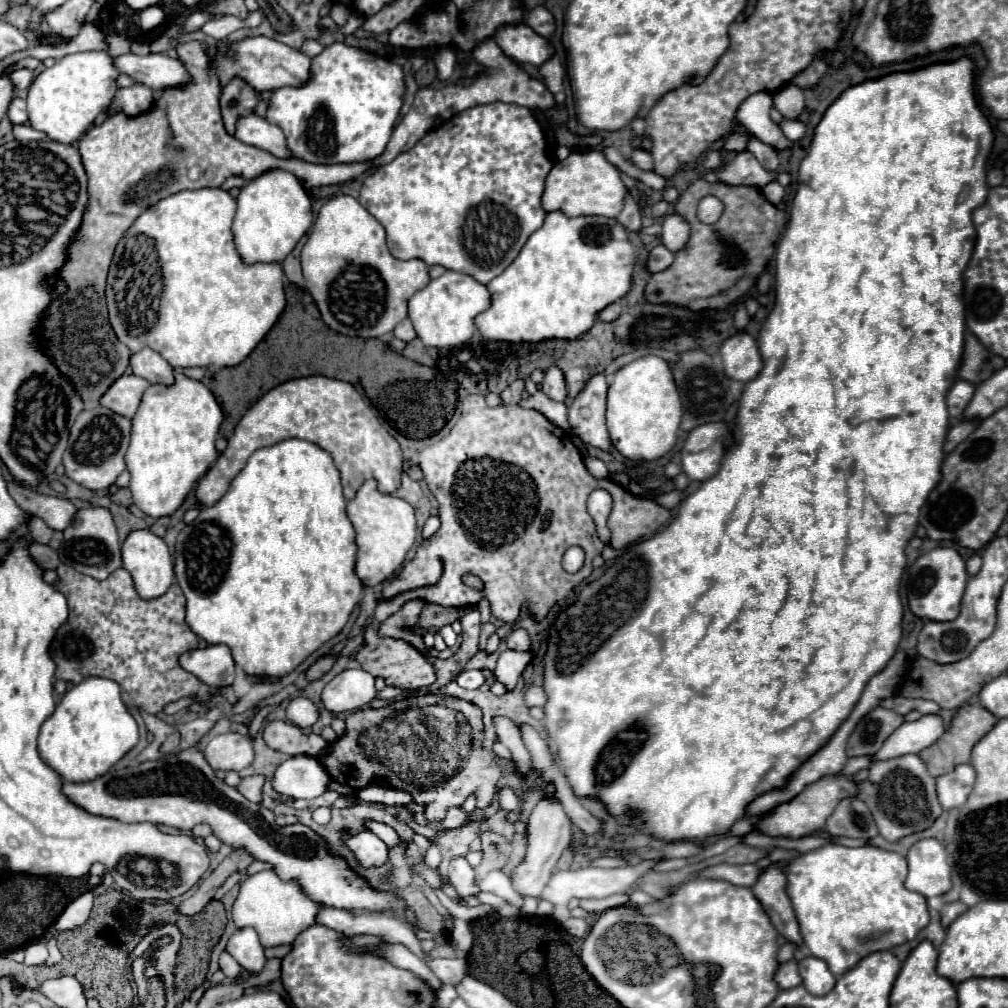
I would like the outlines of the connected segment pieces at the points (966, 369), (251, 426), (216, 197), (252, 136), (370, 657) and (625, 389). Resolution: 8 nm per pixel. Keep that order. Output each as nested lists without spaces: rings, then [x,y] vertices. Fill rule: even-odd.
[[[971,332],[965,334],[965,354],[963,354],[963,364],[959,368],[961,380],[981,384],[1003,366],[1005,360],[1001,356],[989,352]]]
[[[307,376],[275,386],[245,412],[219,460],[199,480],[197,500],[203,506],[211,506],[213,502],[217,502],[255,450],[273,446],[285,438],[301,438],[325,448],[333,456],[335,466],[341,472],[343,492],[347,500],[351,500],[363,486],[363,482],[371,478],[379,482],[379,490],[385,494],[393,494],[401,486],[401,446],[381,424],[377,410],[369,406],[349,382],[327,376]]]
[[[203,188],[203,190],[183,190],[177,192],[169,198],[159,200],[155,206],[147,208],[135,222],[133,226],[125,232],[121,242],[115,248],[113,264],[109,268],[109,278],[107,278],[107,306],[109,306],[109,322],[117,334],[117,338],[131,350],[139,352],[143,348],[153,348],[157,350],[173,368],[189,368],[189,366],[237,366],[241,364],[251,350],[263,340],[263,336],[271,330],[275,320],[285,308],[285,292],[283,292],[283,270],[279,262],[273,264],[243,264],[235,244],[233,244],[233,234],[231,234],[231,222],[235,216],[235,198],[221,190],[221,188]]]
[[[255,114],[241,116],[237,120],[235,138],[265,152],[271,152],[277,158],[291,158],[289,150],[285,150],[285,136],[281,134],[281,130],[277,130],[277,126],[269,126],[265,118],[259,118]]]
[[[523,380],[511,382],[499,394],[501,404],[495,408],[489,408],[485,404],[483,396],[479,396],[479,394],[467,396],[463,400],[463,412],[461,412],[457,424],[453,426],[453,430],[443,440],[439,440],[431,446],[425,446],[419,452],[419,466],[423,470],[425,482],[439,502],[441,528],[430,538],[424,539],[419,544],[413,560],[409,560],[401,568],[401,572],[391,582],[387,582],[383,586],[383,590],[381,590],[383,598],[391,598],[391,600],[383,600],[375,606],[373,638],[369,638],[369,630],[367,630],[365,632],[367,646],[363,646],[355,656],[355,660],[361,664],[361,668],[365,672],[385,678],[387,684],[393,684],[393,686],[399,686],[405,690],[417,690],[417,688],[425,688],[435,682],[433,666],[419,652],[415,652],[409,644],[397,644],[393,638],[381,638],[377,634],[379,624],[385,618],[389,618],[391,614],[395,614],[397,608],[409,600],[421,598],[431,604],[447,604],[447,606],[455,606],[455,608],[461,608],[461,606],[465,608],[465,606],[479,604],[481,600],[489,600],[491,614],[503,622],[515,622],[519,618],[521,606],[525,602],[529,602],[531,614],[537,620],[545,618],[557,600],[565,598],[581,580],[585,580],[591,574],[591,570],[593,570],[591,560],[597,554],[601,554],[601,550],[603,550],[603,542],[597,536],[595,522],[589,516],[587,506],[585,506],[587,496],[595,488],[605,488],[613,496],[609,530],[611,530],[611,546],[617,550],[641,540],[643,524],[645,524],[645,536],[653,536],[653,532],[657,532],[661,526],[665,526],[671,518],[669,510],[661,508],[653,498],[635,496],[635,494],[627,492],[623,486],[619,486],[617,482],[607,480],[607,478],[605,480],[593,478],[587,472],[579,450],[575,448],[575,444],[571,442],[571,438],[565,430],[553,426],[541,412],[527,410],[527,408],[519,406],[523,390],[525,390]],[[569,546],[579,546],[585,552],[585,564],[575,574],[565,572],[561,566],[561,558]],[[465,574],[479,576],[485,584],[485,590],[475,592],[469,586],[465,586],[461,582],[461,578]]]
[[[643,356],[613,374],[607,392],[607,428],[613,448],[625,458],[655,460],[667,454],[675,446],[681,416],[681,398],[671,368],[663,358]]]

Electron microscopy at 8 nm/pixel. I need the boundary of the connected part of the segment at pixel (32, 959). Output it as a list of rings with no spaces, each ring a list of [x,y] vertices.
[[[35,942],[25,948],[25,964],[41,966],[47,960],[47,956],[49,956],[49,952],[47,952],[45,942]]]

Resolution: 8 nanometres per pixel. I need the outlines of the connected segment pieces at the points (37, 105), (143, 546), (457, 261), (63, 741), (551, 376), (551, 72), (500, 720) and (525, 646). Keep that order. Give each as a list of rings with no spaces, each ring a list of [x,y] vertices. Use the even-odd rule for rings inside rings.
[[[79,52],[65,56],[51,68],[43,68],[27,94],[29,124],[35,130],[45,132],[51,140],[61,144],[77,142],[99,112],[103,112],[117,92],[119,70],[115,68],[115,58],[107,52]]]
[[[135,530],[127,536],[127,540],[123,542],[123,568],[131,574],[133,578],[133,588],[137,590],[137,594],[143,598],[143,600],[153,600],[153,598],[159,598],[163,596],[169,586],[175,582],[175,572],[173,572],[173,558],[169,554],[169,548],[167,544],[151,534],[149,530]]]
[[[491,102],[491,104],[477,104],[473,108],[467,108],[459,114],[455,114],[453,118],[449,118],[447,122],[443,122],[441,126],[433,128],[423,140],[419,140],[411,150],[399,154],[391,164],[385,164],[381,168],[377,168],[371,176],[367,176],[363,180],[361,186],[361,194],[359,194],[359,202],[381,222],[381,226],[387,232],[387,246],[391,250],[391,254],[399,260],[409,260],[409,258],[421,258],[423,262],[427,262],[429,266],[433,264],[441,264],[449,270],[457,270],[463,274],[473,276],[477,282],[481,284],[489,284],[495,276],[499,276],[513,260],[515,256],[521,252],[523,244],[527,242],[527,238],[541,228],[547,212],[541,206],[541,196],[545,190],[545,178],[553,168],[553,158],[547,150],[547,142],[545,142],[545,134],[543,128],[539,124],[539,120],[533,116],[533,110],[527,106],[517,106],[517,104],[505,104],[505,102]]]
[[[89,676],[75,684],[57,704],[55,712],[43,722],[37,750],[47,766],[51,766],[67,782],[89,782],[105,774],[119,762],[139,740],[137,722],[121,700],[117,682]]]
[[[549,366],[545,370],[545,378],[541,382],[541,390],[557,402],[563,402],[567,398],[567,388],[565,388],[565,376],[559,366]]]
[[[553,56],[549,62],[545,62],[541,66],[541,74],[545,76],[547,88],[555,94],[557,106],[561,106],[565,102],[565,92],[563,92],[563,68],[559,62],[559,56]]]
[[[495,716],[493,726],[499,742],[503,742],[511,750],[513,762],[517,762],[517,768],[521,770],[521,774],[529,774],[529,752],[521,742],[521,732],[517,730],[517,726],[505,716]]]
[[[517,628],[511,632],[507,638],[507,648],[509,650],[531,650],[531,638],[523,628]]]

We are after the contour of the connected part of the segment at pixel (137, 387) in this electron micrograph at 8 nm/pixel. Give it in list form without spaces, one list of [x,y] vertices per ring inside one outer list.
[[[123,374],[101,398],[101,406],[113,410],[115,414],[121,414],[125,418],[133,418],[137,412],[137,406],[141,402],[141,396],[149,388],[149,382],[145,378],[139,378],[135,374]]]

